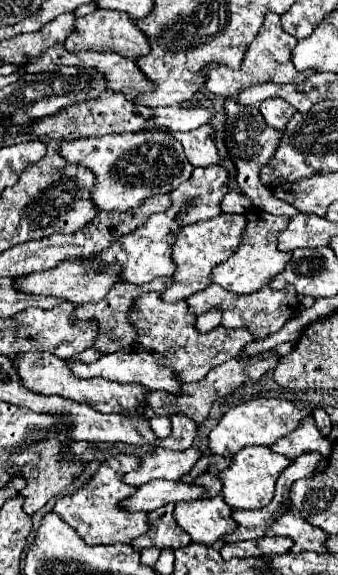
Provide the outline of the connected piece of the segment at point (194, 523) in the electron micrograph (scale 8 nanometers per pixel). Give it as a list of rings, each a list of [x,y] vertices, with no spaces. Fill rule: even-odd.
[[[221,496],[177,502],[175,520],[193,542],[203,542],[205,546],[217,548],[225,544],[225,534],[233,534],[237,528],[237,522],[233,522],[233,508],[225,504]]]

